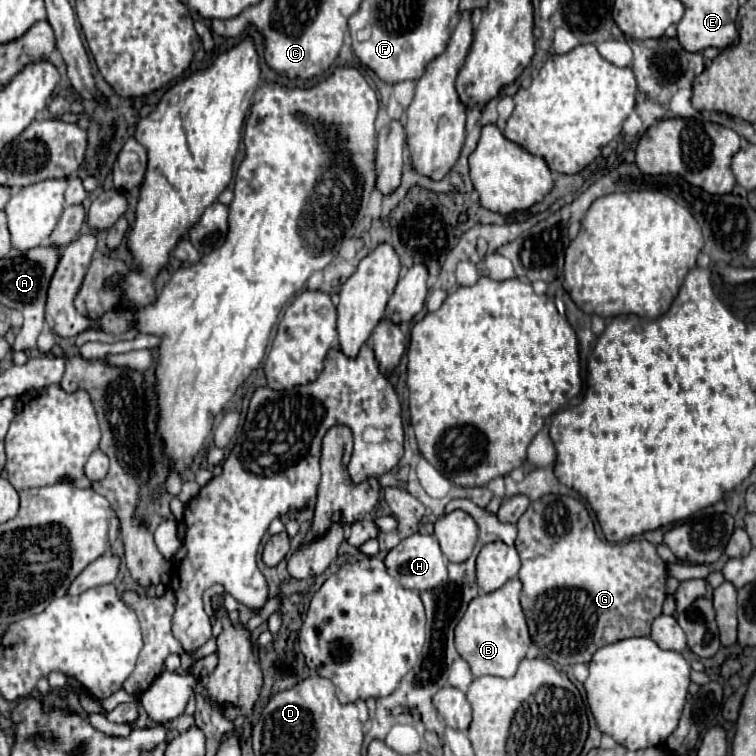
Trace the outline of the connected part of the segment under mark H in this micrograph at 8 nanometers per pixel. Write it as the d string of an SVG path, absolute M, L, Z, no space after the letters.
M414 533L386 555L388 573L406 589L434 589L444 581L446 559L432 535Z

